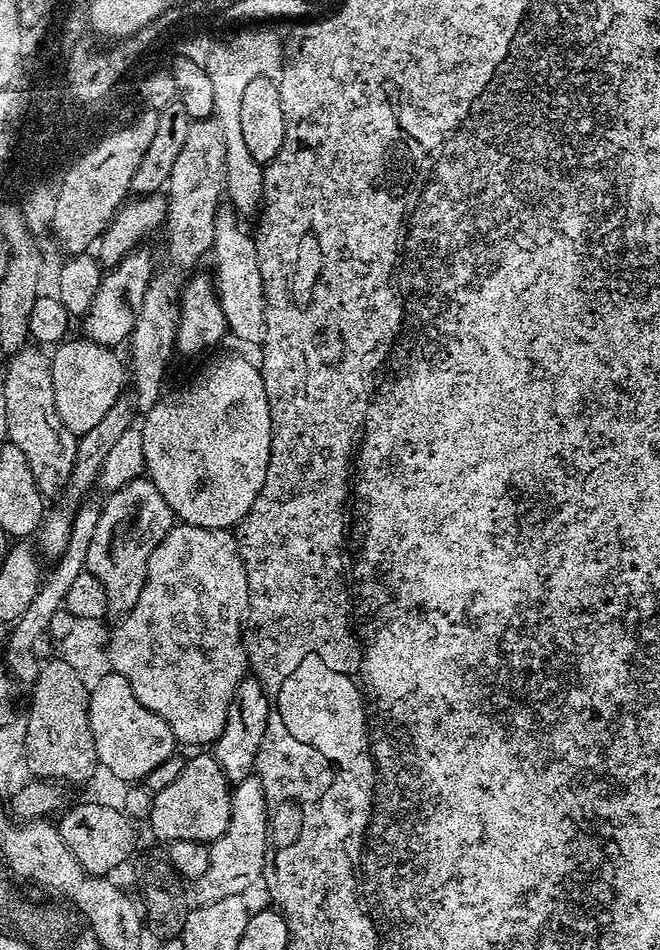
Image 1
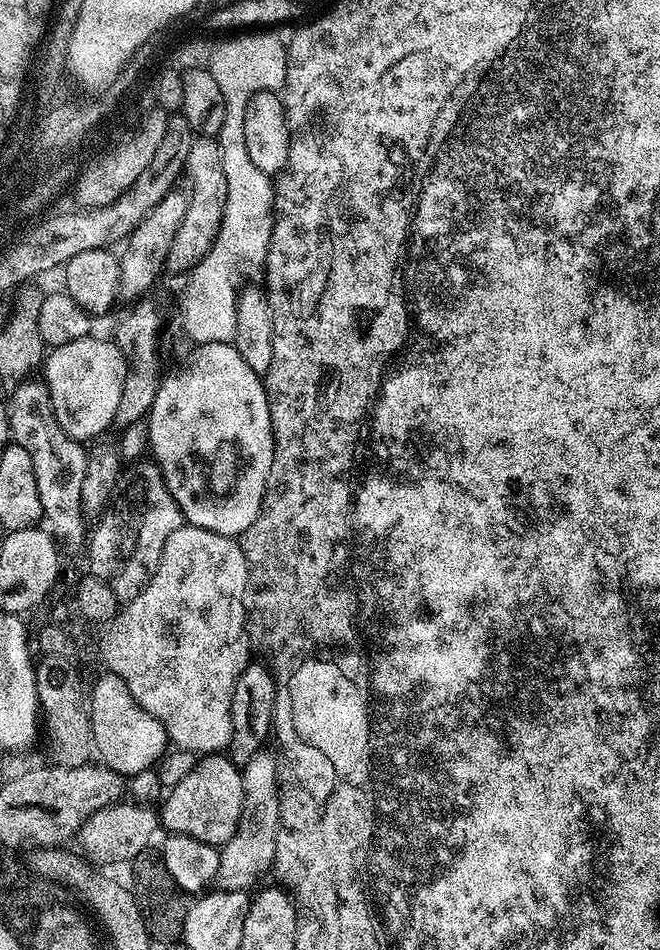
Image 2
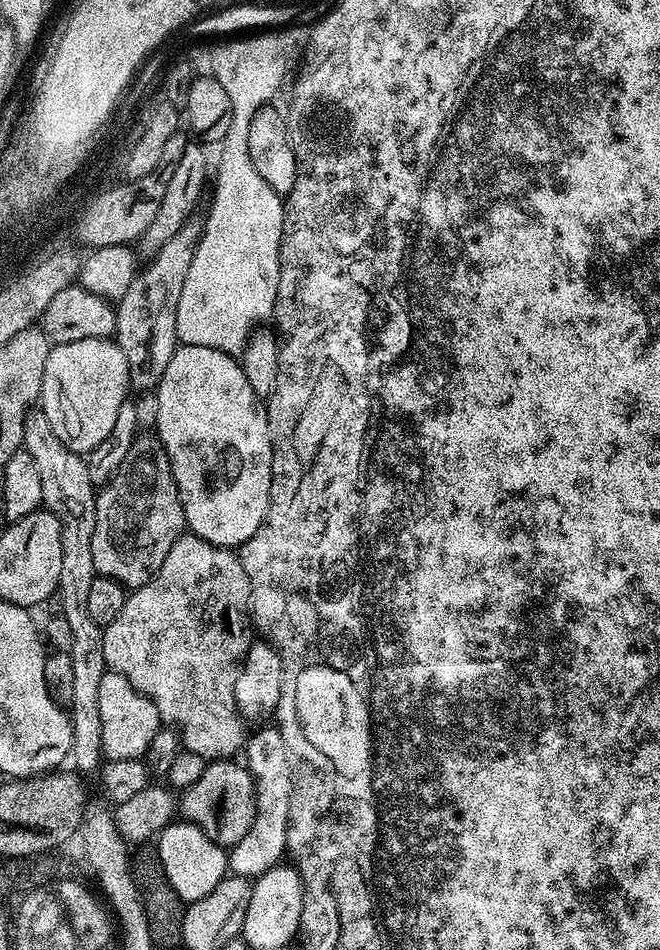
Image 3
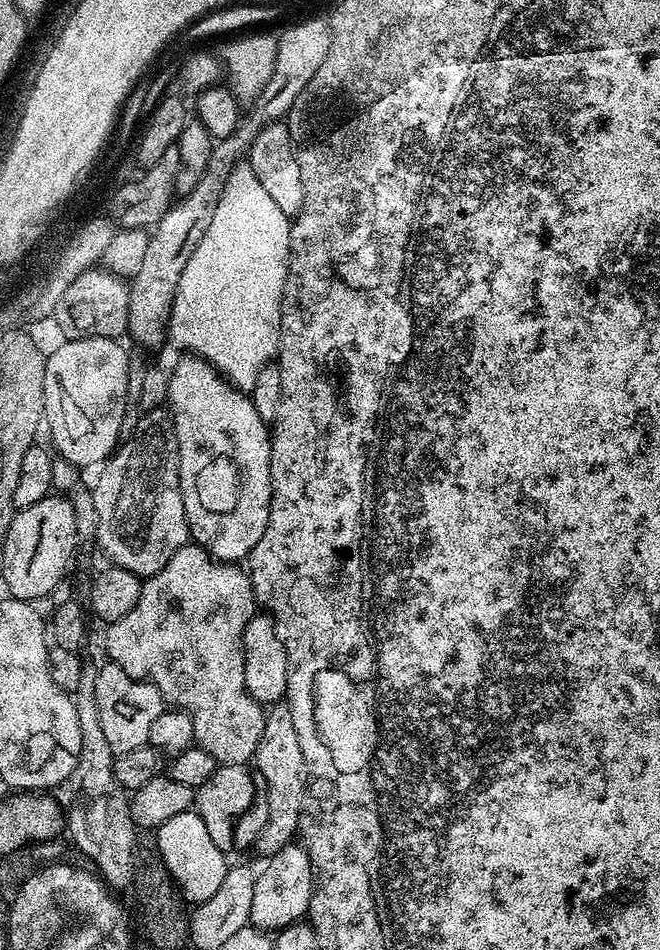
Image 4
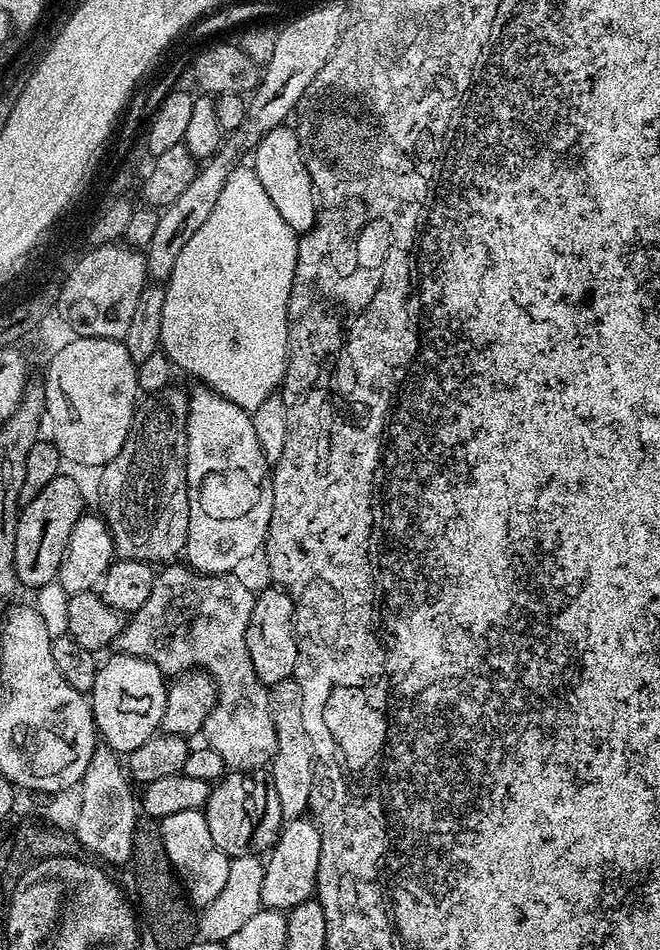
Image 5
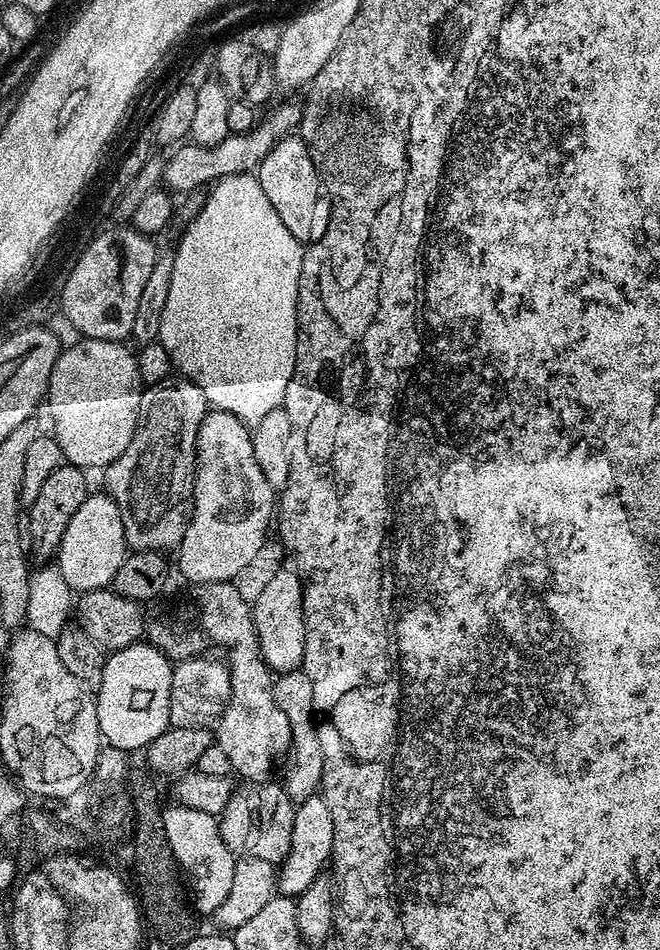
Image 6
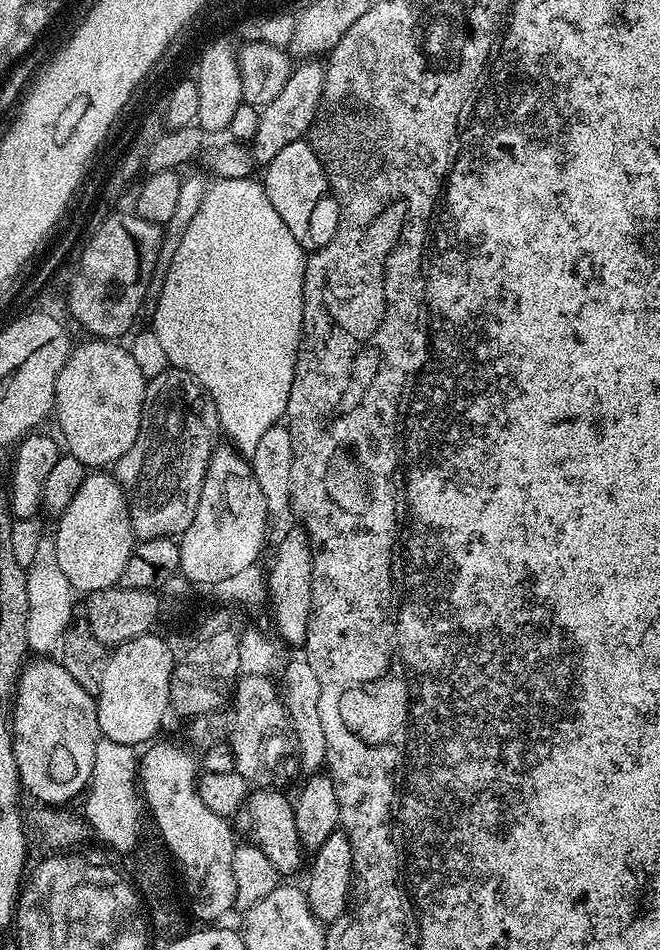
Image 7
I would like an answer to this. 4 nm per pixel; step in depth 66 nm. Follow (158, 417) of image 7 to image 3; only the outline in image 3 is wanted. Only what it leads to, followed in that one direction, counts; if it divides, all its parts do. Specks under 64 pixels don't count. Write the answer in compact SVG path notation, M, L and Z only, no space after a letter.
M137 435L117 472L96 493L92 557L97 573L131 590L142 587L166 562L170 546L185 535L184 511L170 458L160 437Z

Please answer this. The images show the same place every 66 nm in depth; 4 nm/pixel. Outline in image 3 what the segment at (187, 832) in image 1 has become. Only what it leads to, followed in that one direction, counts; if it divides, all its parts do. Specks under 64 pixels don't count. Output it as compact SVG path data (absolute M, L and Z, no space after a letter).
M229 758L205 763L202 778L198 778L194 786L183 789L178 800L182 816L225 850L231 850L246 838L246 830L250 830L256 817L256 782L247 767L236 762Z

